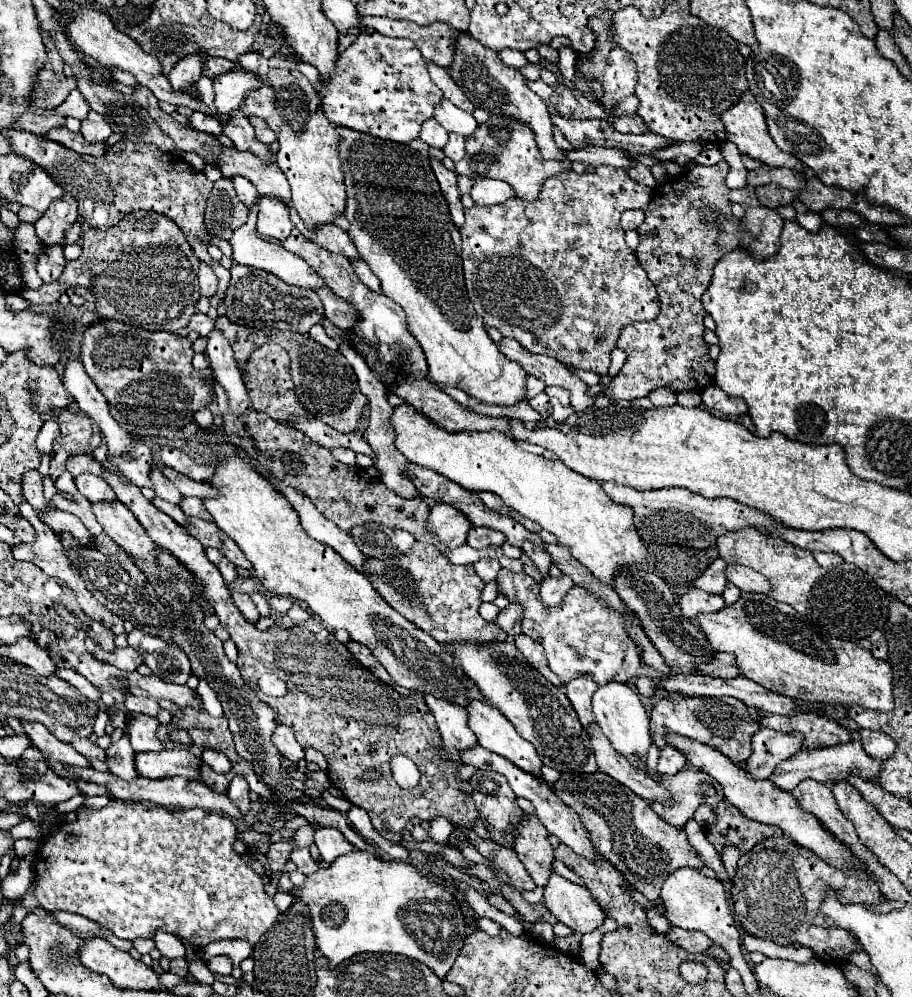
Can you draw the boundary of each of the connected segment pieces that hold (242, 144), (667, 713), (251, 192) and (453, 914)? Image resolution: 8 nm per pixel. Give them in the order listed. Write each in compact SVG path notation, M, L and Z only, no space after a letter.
M240 110L232 112L230 120L224 124L224 134L234 142L236 148L252 152L254 156L260 156L260 160L268 160L268 164L272 162L274 152L270 150L268 144L262 144L260 140L256 140L252 124Z
M668 694L664 700L656 702L650 716L650 734L654 744L664 748L664 732L672 730L680 736L702 742L710 748L716 748L732 762L740 764L752 754L750 740L758 732L760 724L750 716L750 710L736 698L688 698L680 694Z
M234 176L232 182L234 182L234 188L236 188L238 200L242 200L242 204L248 204L248 208L252 208L258 200L258 192L256 192L254 184L244 176Z
M362 850L338 856L328 868L318 868L314 874L306 876L304 886L292 888L292 896L310 908L310 926L316 936L316 948L328 958L330 968L336 968L340 962L360 952L394 952L420 960L444 980L464 938L476 930L472 928L472 908L462 896L456 896L450 888L434 884L428 876L404 862L384 862Z

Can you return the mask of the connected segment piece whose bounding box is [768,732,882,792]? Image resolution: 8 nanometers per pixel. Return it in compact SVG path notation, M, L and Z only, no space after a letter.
M852 732L852 742L848 742L848 744L838 744L836 748L796 752L796 756L784 760L784 764L778 764L776 772L772 772L772 776L768 780L786 792L792 792L792 788L796 788L796 784L800 780L806 780L806 778L812 778L812 780L818 780L824 784L840 782L840 780L846 780L848 776L858 776L864 780L876 780L880 768L882 768L882 760L870 758L860 746L860 736L856 732Z

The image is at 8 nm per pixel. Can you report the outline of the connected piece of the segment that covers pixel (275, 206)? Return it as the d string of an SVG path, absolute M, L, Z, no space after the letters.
M264 196L258 204L258 234L266 240L286 240L292 230L294 224L288 218L288 206L274 196Z

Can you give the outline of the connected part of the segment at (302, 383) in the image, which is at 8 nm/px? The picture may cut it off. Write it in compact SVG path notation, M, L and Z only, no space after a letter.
M220 316L216 320L216 328L230 340L234 352L236 352L236 362L238 368L242 370L250 354L256 350L256 344L266 344L266 342L276 342L284 346L284 350L290 354L292 360L292 376L294 376L294 390L300 402L310 408L310 412L332 426L338 432L354 432L358 430L358 422L362 418L362 410L366 406L366 396L360 392L356 384L356 374L352 372L352 366L344 360L344 356L338 350L328 350L322 344L314 342L306 334L294 334L294 332L264 332L264 330L254 330L248 326L238 326L232 324L226 316Z

